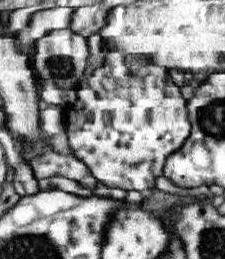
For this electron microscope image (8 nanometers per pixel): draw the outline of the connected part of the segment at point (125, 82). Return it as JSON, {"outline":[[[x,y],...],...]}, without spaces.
{"outline":[[[108,52],[102,67],[95,69],[87,78],[81,79],[76,89],[77,102],[68,108],[65,133],[70,155],[76,156],[90,169],[98,182],[109,188],[149,190],[155,188],[157,176],[164,176],[164,168],[175,151],[184,147],[192,135],[188,100],[183,98],[180,85],[171,76],[169,69],[149,62],[145,56],[121,52]]]}

